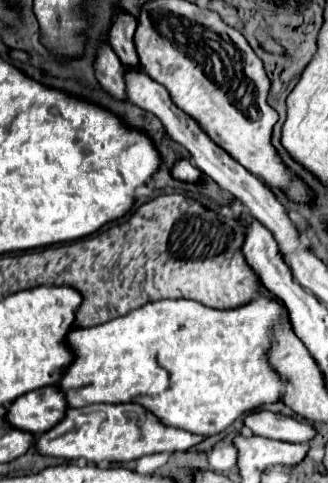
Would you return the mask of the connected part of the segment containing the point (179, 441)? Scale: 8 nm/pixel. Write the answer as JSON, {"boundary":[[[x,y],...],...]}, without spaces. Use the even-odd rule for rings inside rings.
{"boundary":[[[126,402],[126,404],[90,404],[86,408],[70,408],[66,412],[64,422],[60,422],[54,430],[38,436],[34,448],[38,448],[44,456],[56,456],[66,460],[86,458],[90,464],[108,466],[114,462],[130,462],[138,460],[146,454],[156,452],[186,452],[188,448],[204,442],[206,436],[190,434],[188,430],[170,428],[154,416],[148,408]]]}

